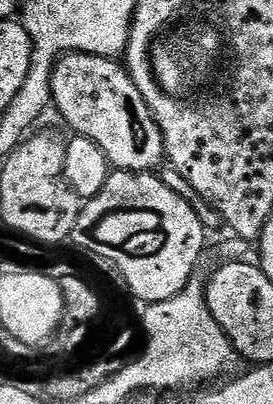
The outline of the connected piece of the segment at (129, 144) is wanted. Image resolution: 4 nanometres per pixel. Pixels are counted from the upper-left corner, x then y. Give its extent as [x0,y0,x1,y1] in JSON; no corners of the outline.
[50,52,166,172]

